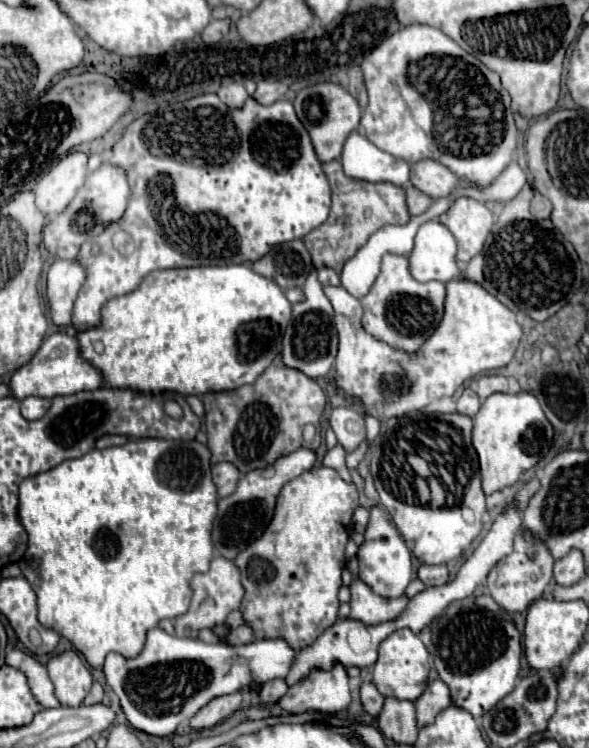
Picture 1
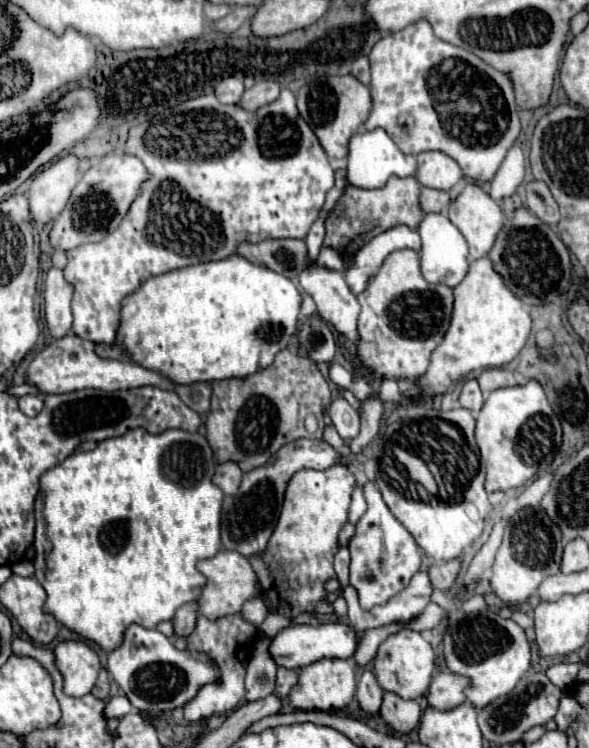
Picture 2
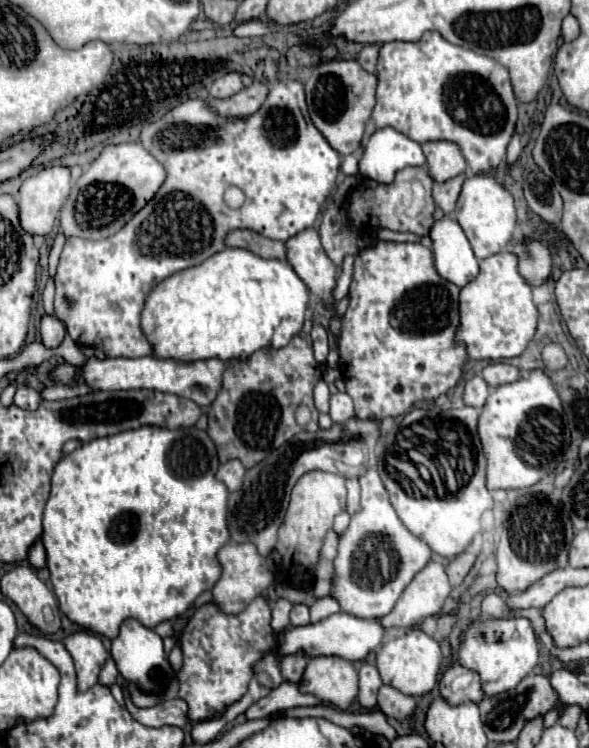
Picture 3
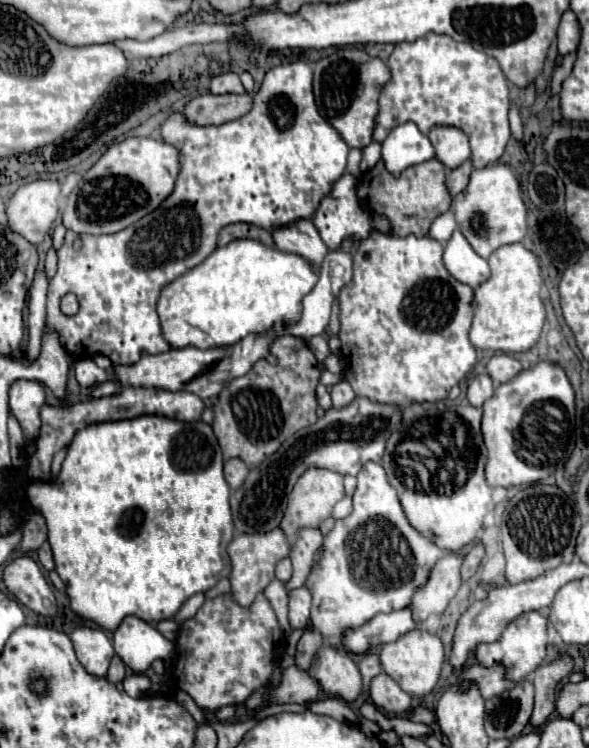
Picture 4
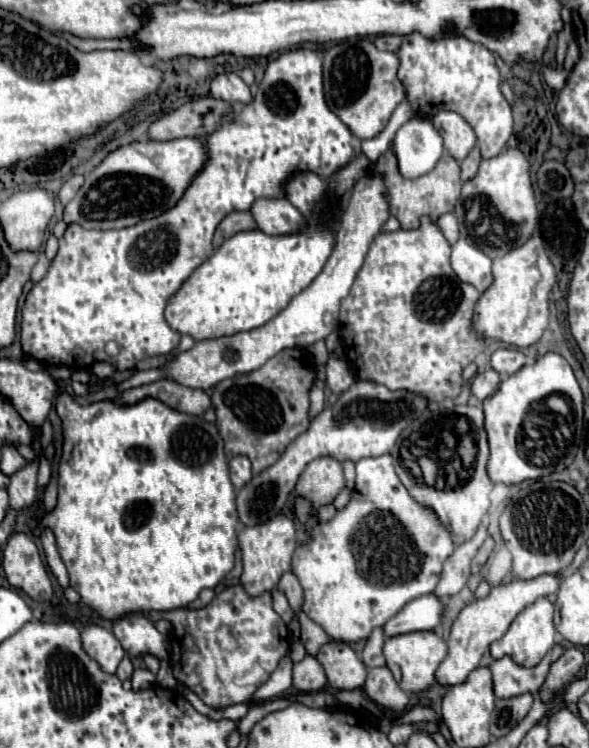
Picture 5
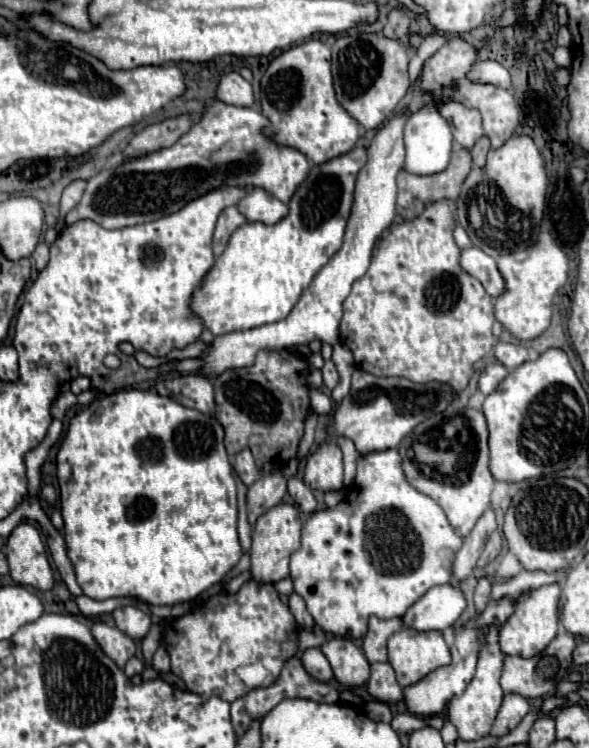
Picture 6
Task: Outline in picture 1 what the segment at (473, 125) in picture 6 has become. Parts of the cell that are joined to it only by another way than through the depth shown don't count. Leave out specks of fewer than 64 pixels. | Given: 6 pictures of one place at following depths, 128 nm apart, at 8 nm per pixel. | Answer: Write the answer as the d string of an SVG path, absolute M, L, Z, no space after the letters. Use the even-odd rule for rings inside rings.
M420 160L410 166L410 182L432 200L440 200L450 196L458 180L448 168L436 164L436 160Z

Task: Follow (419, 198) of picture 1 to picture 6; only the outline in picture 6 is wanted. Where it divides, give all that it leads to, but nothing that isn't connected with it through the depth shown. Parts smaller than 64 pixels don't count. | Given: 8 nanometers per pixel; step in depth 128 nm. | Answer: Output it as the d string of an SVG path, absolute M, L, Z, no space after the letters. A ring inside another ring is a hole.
M482 136L476 144L474 144L474 148L470 150L470 154L472 154L472 164L476 166L476 168L484 168L484 164L486 164L486 154L488 154L488 150L490 150L490 144L488 144L488 138L486 136Z

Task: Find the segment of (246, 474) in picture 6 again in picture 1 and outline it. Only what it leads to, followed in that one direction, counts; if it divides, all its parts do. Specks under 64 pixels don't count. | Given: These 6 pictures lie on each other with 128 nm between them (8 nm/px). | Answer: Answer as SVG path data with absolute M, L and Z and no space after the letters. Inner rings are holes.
M218 462L212 466L212 480L218 488L218 496L224 498L236 490L240 472L236 472L236 468L232 468L232 464L228 464L228 462Z

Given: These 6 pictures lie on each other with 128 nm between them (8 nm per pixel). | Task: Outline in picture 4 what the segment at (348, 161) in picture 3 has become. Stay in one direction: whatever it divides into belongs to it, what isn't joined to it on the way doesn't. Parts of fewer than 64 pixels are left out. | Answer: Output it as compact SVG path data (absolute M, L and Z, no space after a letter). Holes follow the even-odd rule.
M372 142L362 152L364 152L364 158L360 162L360 168L372 168L380 160L380 144L378 142Z

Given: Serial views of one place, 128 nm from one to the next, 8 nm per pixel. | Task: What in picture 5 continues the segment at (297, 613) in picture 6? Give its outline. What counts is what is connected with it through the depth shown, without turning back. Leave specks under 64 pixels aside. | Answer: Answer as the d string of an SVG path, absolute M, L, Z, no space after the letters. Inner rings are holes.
M300 612L300 624L302 624L302 636L300 636L302 644L304 644L304 648L306 648L306 652L308 652L310 656L316 656L318 650L328 642L328 636L326 636L326 632L324 632L316 622L312 622L304 612Z

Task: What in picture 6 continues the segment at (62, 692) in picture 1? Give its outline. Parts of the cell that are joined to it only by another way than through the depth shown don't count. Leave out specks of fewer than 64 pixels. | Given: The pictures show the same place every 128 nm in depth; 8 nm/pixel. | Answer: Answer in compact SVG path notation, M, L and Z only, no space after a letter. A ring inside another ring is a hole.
M94 624L92 628L92 636L94 640L98 642L98 646L102 648L102 652L116 662L118 668L124 668L126 660L130 656L134 656L136 652L136 646L134 646L134 640L124 636L120 630L116 630L114 626L108 626L108 624Z

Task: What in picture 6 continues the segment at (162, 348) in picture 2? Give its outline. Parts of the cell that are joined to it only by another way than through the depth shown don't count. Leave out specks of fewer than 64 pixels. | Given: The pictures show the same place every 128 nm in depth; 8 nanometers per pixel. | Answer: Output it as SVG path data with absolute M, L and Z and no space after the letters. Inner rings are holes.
M358 146L352 152L332 158L320 166L310 166L310 174L306 182L296 190L296 194L290 200L290 214L286 218L282 218L274 226L266 226L260 222L240 226L228 240L224 254L216 258L214 266L202 278L200 286L192 292L192 302L190 302L192 314L198 316L214 336L234 330L250 330L282 320L298 302L302 290L308 288L312 278L318 274L318 270L340 248L344 226L350 216L350 208L354 200L356 176L364 164L366 164L366 148Z

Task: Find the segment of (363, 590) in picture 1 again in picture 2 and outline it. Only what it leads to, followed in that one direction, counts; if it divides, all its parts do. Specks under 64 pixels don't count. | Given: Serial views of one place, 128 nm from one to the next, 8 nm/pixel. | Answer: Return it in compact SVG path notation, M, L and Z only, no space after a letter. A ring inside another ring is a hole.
M416 572L416 576L408 584L408 588L404 588L404 592L392 596L382 606L374 606L372 610L362 610L358 604L356 588L348 584L342 588L342 596L348 602L346 622L358 632L366 632L372 628L388 626L398 620L410 620L424 612L426 604L430 602L430 594L432 594L432 584L428 580L428 574Z

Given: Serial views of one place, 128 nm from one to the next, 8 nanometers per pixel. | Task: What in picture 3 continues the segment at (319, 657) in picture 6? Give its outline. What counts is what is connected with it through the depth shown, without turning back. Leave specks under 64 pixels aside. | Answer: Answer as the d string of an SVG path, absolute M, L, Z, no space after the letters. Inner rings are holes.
M282 682L266 698L258 700L256 704L252 704L244 712L244 716L254 720L254 718L264 718L264 716L268 716L272 712L278 712L278 710L288 710L288 708L294 708L294 706L316 706L316 704L320 704L320 700L316 700L314 696L302 694L298 690L298 684Z

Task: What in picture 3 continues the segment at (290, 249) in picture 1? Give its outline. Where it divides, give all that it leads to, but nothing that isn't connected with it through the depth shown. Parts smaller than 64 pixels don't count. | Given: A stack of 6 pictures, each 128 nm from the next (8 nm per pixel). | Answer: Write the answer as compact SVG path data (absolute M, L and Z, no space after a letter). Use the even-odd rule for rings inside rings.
M232 230L226 236L226 246L244 248L252 254L268 260L286 260L286 244L280 240L268 240L252 230Z

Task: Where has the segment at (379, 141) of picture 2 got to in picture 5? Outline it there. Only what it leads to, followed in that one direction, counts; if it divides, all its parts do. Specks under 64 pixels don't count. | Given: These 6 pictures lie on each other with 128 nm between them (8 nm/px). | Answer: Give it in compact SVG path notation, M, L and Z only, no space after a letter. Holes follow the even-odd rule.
M414 116L410 118L394 136L392 140L392 152L394 156L398 158L398 170L402 176L408 176L408 178L416 178L416 176L422 176L426 172L430 172L436 162L440 160L442 156L442 138L440 134L436 132L436 128L432 126L432 120L426 118L426 116Z

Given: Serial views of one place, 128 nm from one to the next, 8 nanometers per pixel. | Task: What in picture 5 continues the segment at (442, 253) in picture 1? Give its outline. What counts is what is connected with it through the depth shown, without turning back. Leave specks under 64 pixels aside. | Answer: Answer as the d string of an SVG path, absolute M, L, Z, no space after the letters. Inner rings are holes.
M464 238L452 244L450 264L456 276L462 282L472 284L478 292L484 292L492 284L492 270L490 270L492 260L484 256L484 252L480 252L478 248L470 246Z

